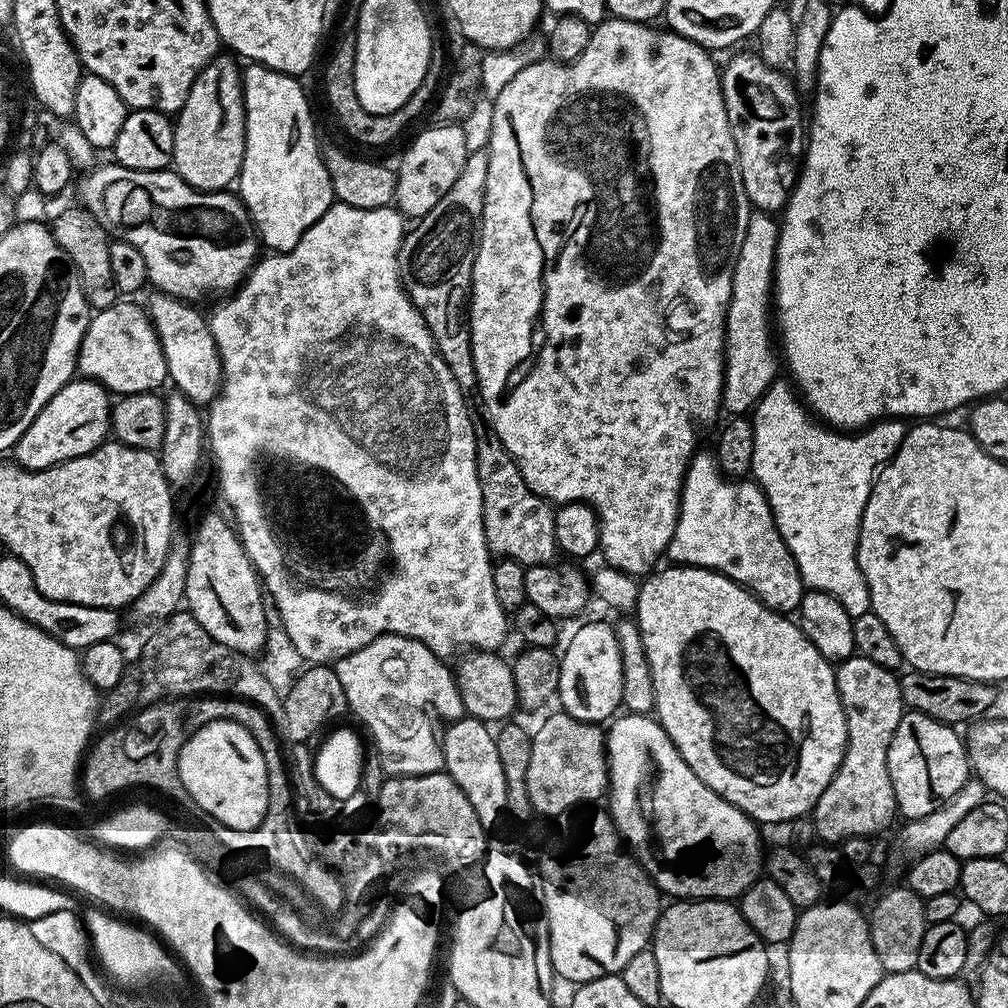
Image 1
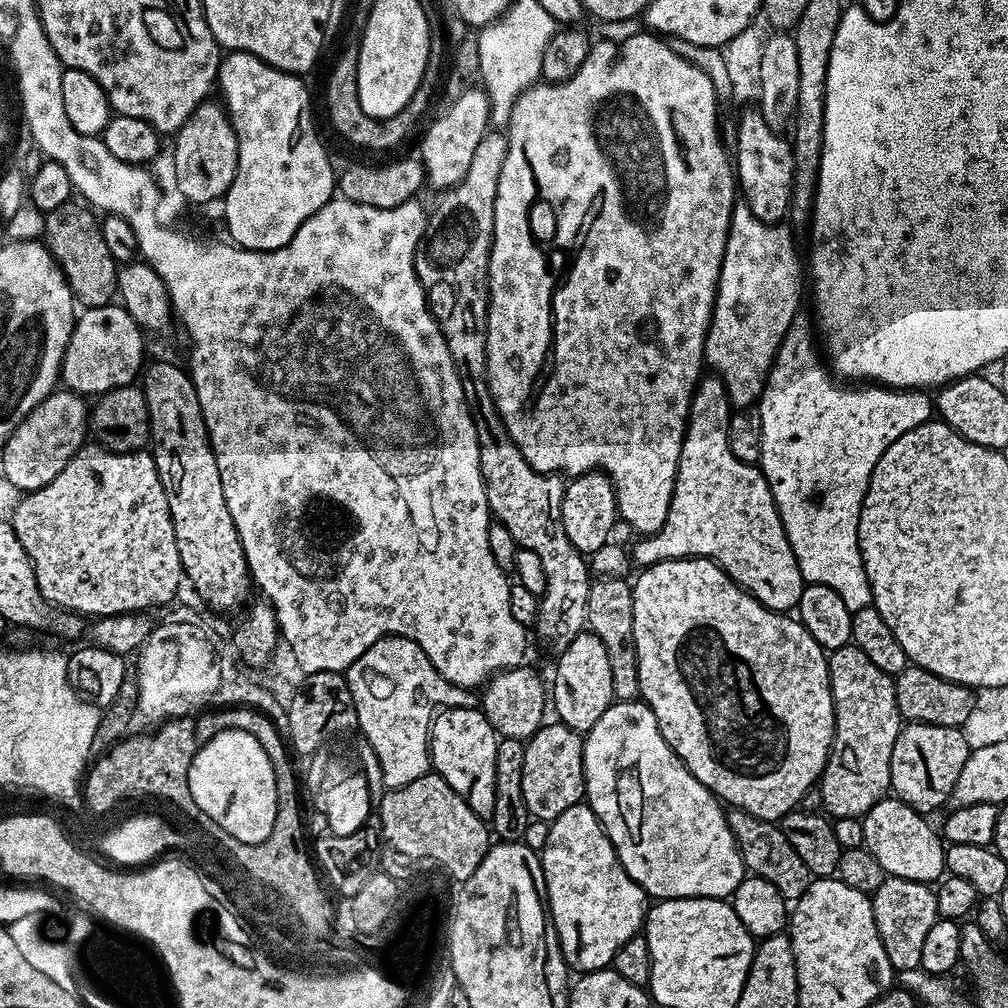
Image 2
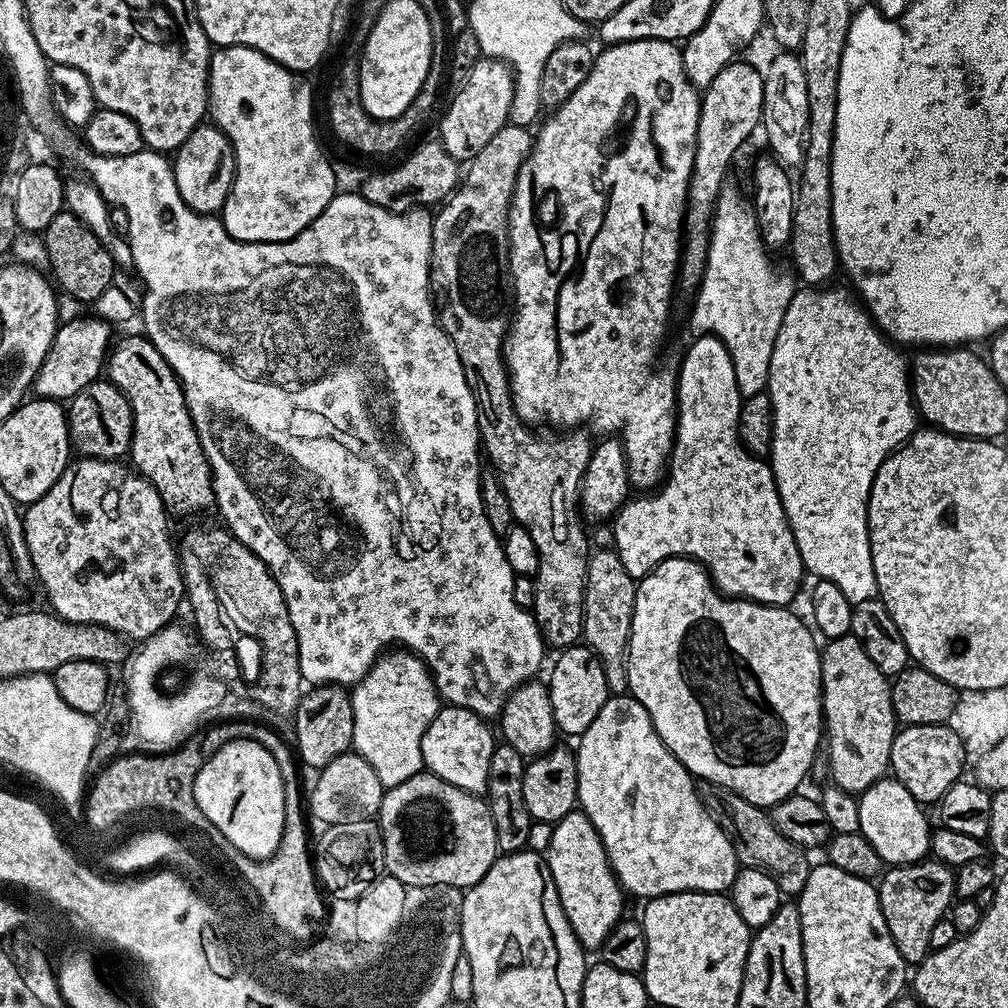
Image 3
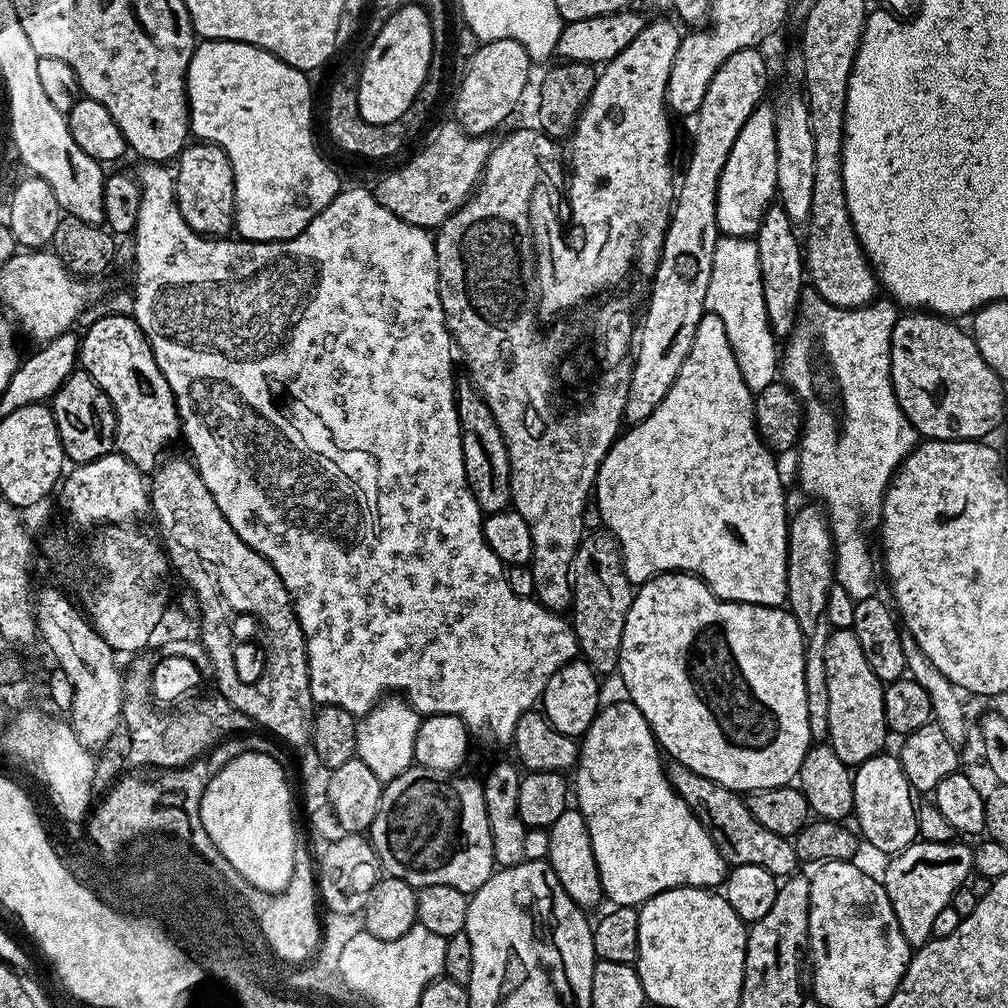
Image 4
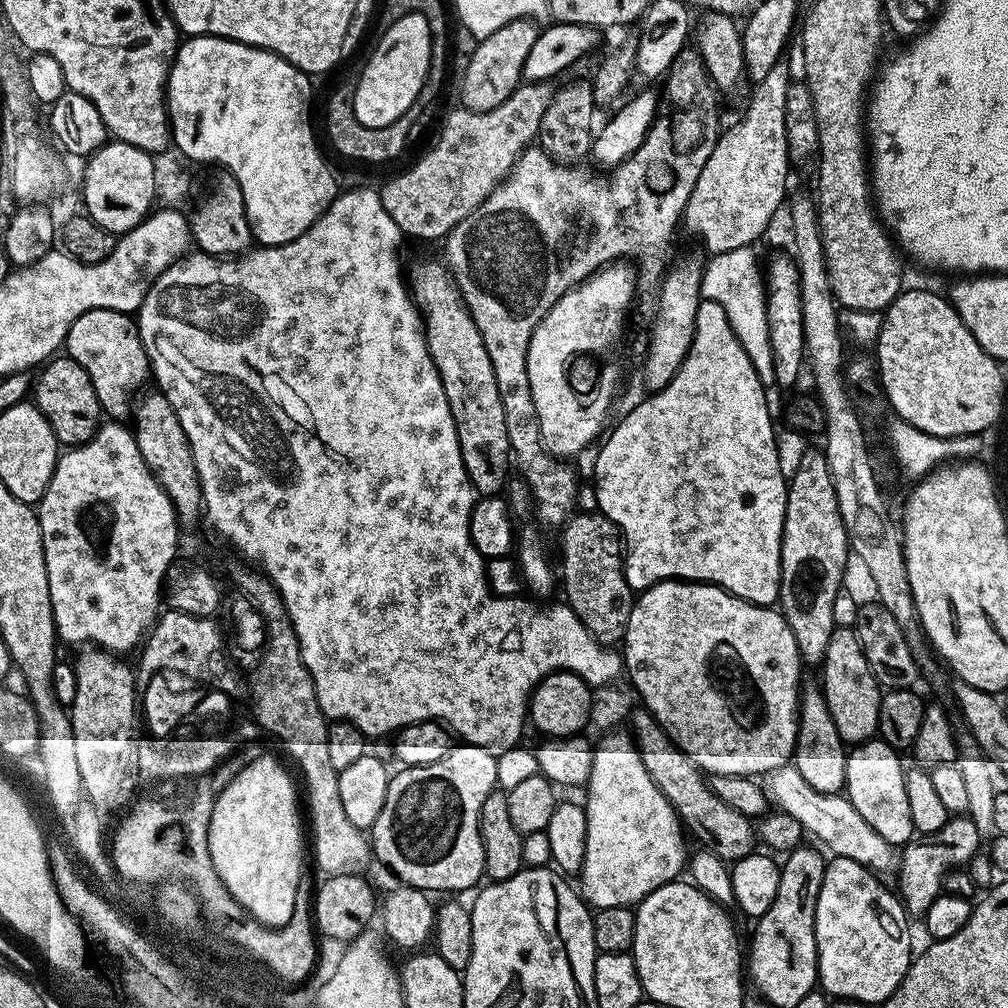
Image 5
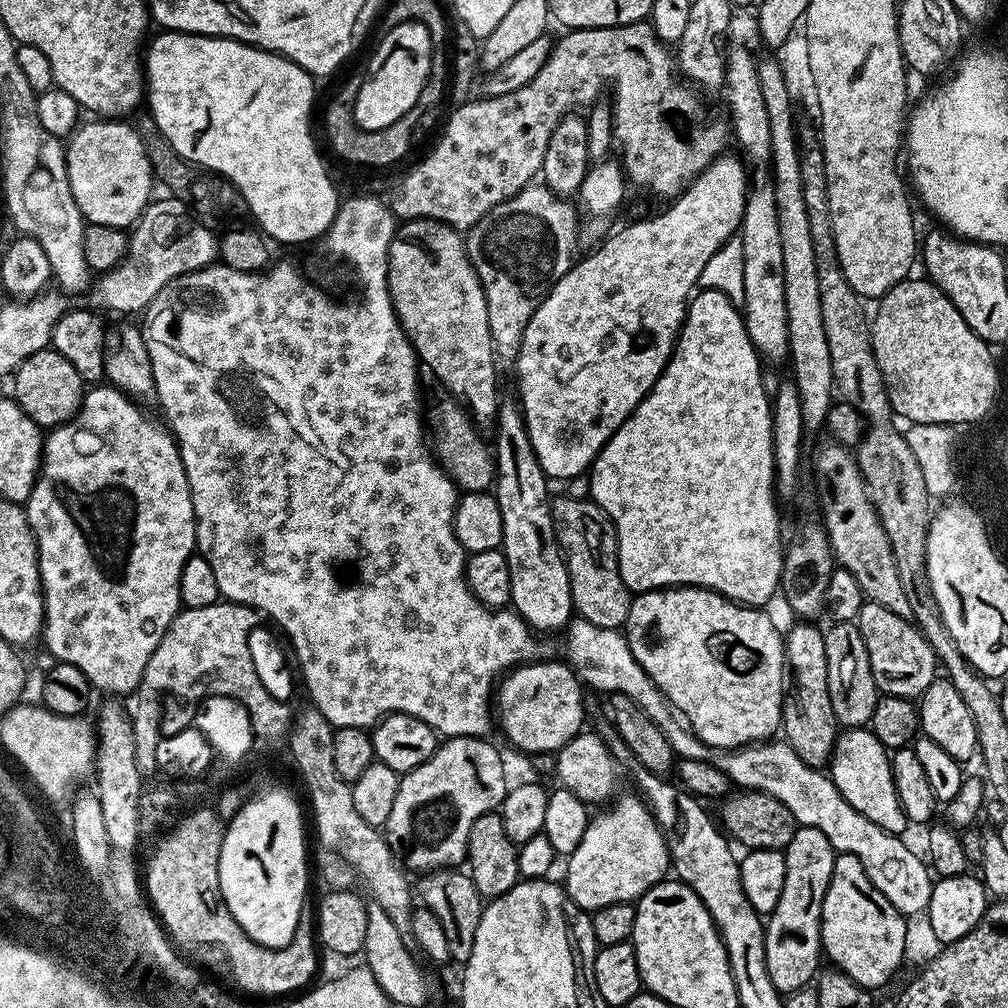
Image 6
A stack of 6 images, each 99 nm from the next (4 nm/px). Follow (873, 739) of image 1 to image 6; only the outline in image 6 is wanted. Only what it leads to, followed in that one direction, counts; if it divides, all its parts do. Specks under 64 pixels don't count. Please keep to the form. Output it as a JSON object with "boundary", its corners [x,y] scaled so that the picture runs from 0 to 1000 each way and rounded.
{"boundary":[[[829,617],[824,621],[825,624],[817,627],[823,700],[827,700],[830,719],[838,723],[855,722],[864,715],[871,693],[867,669],[863,665],[863,653],[859,649],[859,637],[855,637],[855,629],[848,618]]]}

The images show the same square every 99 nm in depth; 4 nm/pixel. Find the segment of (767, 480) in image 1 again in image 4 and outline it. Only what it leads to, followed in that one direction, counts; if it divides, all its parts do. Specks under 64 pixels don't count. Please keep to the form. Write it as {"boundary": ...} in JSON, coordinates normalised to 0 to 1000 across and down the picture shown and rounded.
{"boundary":[[[799,285],[794,293],[794,305],[790,315],[790,323],[786,326],[776,345],[776,356],[773,358],[773,372],[795,398],[802,399],[806,393],[806,348],[810,340],[817,348],[825,369],[829,372],[829,381],[833,384],[833,401],[837,404],[837,418],[833,425],[825,414],[825,409],[817,401],[802,401],[798,407],[798,424],[792,438],[794,457],[790,460],[790,468],[794,471],[794,484],[807,497],[815,501],[823,517],[825,534],[828,540],[828,578],[843,589],[847,596],[858,595],[866,590],[865,583],[865,548],[861,545],[861,536],[857,533],[857,507],[866,500],[872,501],[885,477],[893,459],[911,439],[911,430],[899,415],[895,403],[891,403],[891,395],[885,382],[885,332],[891,316],[891,306],[884,297],[873,296],[859,302],[855,306],[832,306],[820,302],[810,291],[810,287]]]}

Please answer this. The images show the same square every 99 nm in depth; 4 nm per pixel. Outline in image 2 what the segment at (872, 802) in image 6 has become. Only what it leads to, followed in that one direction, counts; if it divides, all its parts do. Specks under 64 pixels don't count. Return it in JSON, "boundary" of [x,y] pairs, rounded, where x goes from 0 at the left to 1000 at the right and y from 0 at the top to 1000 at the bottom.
{"boundary":[[[878,792],[855,811],[857,818],[857,840],[870,853],[882,869],[903,871],[907,875],[925,877],[938,868],[938,834],[934,826],[920,817],[918,811],[904,802],[898,794]]]}

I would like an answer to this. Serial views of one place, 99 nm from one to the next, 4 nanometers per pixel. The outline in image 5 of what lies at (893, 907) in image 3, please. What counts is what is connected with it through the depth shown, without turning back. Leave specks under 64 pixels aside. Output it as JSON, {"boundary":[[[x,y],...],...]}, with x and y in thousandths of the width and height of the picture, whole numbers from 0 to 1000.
{"boundary":[[[948,808],[940,813],[935,823],[925,825],[922,829],[906,832],[896,842],[891,853],[891,862],[897,868],[897,882],[892,882],[891,888],[900,904],[906,910],[916,910],[923,899],[935,888],[937,871],[941,865],[959,858],[968,845],[973,844],[974,832],[970,822],[959,808]]]}

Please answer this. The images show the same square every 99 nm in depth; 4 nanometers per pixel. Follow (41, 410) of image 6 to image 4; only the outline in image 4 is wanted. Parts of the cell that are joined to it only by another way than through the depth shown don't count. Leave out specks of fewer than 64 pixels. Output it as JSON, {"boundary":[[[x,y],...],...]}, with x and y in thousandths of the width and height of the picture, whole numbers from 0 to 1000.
{"boundary":[[[73,367],[62,379],[62,383],[54,390],[50,398],[52,414],[58,427],[58,435],[62,438],[64,453],[72,461],[93,458],[101,454],[115,442],[115,412],[109,395],[82,367]]]}

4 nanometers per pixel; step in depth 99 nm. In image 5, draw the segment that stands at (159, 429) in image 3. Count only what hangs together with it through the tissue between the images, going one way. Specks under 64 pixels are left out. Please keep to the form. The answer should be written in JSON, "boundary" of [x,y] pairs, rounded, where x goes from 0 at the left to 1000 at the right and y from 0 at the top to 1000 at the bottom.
{"boundary":[[[87,308],[69,323],[63,344],[65,352],[77,359],[85,371],[89,371],[89,379],[93,379],[93,391],[97,391],[100,406],[106,412],[108,409],[112,418],[122,418],[129,409],[131,388],[150,372],[150,361],[140,339],[136,318],[117,308]]]}

